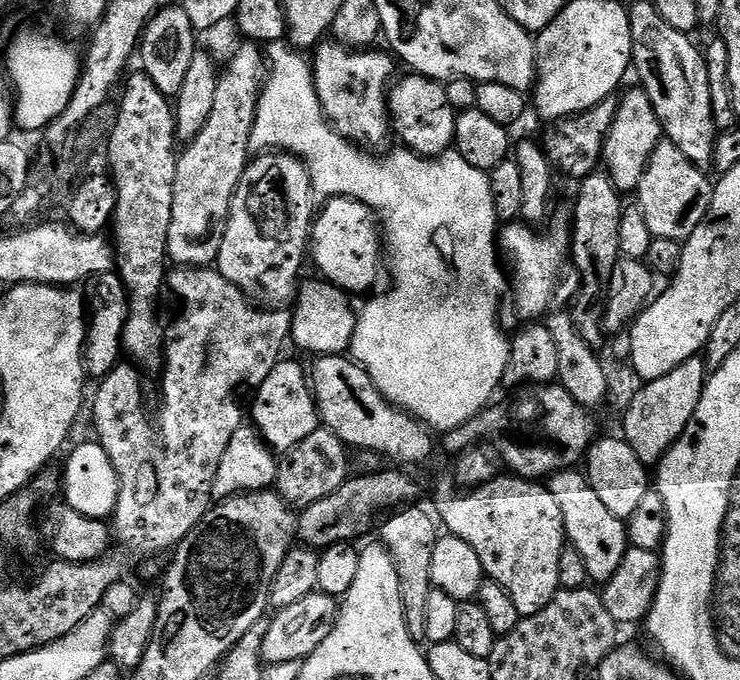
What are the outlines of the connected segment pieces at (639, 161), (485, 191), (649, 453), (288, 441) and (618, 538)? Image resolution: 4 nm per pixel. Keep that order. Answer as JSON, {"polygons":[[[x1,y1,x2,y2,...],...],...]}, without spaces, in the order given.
{"polygons":[[[633,86,625,96,619,97,620,105,614,114,614,122,610,126,607,138,604,139,604,154,602,157,606,167,606,174,612,179,616,191,621,194,635,193,642,182,642,174,646,170,648,160,654,150,660,145,664,136,662,126,658,122,658,114,654,114,654,105,644,93,644,89]],[[287,39,275,40,274,43,267,45,266,79,264,89,260,91,260,101,252,127,252,148,256,150,279,150,287,152,290,156,299,156,310,174,312,190,317,197,346,196,349,200,362,202,367,208,372,209,378,217,378,224,382,229,382,240,386,245,386,260,387,263,388,260,392,263,392,289,382,293,381,296,373,295,371,297,373,300,364,309,362,307,359,309,356,333,350,349,351,359,366,369,370,374,373,386,385,396,389,404,400,409,401,412,407,412,409,416,419,420,433,433,452,432,458,426,473,420,478,413,493,403,492,395,498,390,501,391,504,382,504,371,510,351,509,337,507,335,504,337,500,333,500,299,503,298,504,292,506,296,506,272,505,269,504,272,500,269,500,264,496,261,496,256,498,257,498,221,494,210,494,198,490,194,488,173,470,166,470,162,466,162,466,158,462,158,460,153,455,150,449,150,442,153,441,156,429,158,418,156,403,146,396,146,396,149,385,160,379,160,376,157,379,155,362,147,357,147,356,144,342,138,333,130,332,125,324,119,322,102,318,102,318,94,312,81,312,65,307,59,303,60,300,56,303,55,293,48]],[[703,355,686,358,686,362,682,362,682,366,674,366,670,374,641,383,641,388,633,394,624,412,622,439,628,443,630,450,634,450,634,454,638,454,645,466,659,465,694,418,704,383,710,375,710,368,704,365,704,359]],[[281,359,274,370,270,370,270,378,266,378,266,382,262,382,262,386,255,392,250,404,250,420,265,444,277,454,294,450,302,438,310,438,310,434,321,427,321,422,305,365,303,368,296,360]],[[583,471,555,472,547,481,546,487,550,494,554,494,554,502,558,502,558,510,562,510,567,543,576,548,578,554,582,554,582,562,586,562,589,581,600,586,607,584,610,578,614,578,614,570,622,566,622,558,630,546,625,521,619,520,614,514,610,514,610,510,606,510,602,498,594,494]]]}

